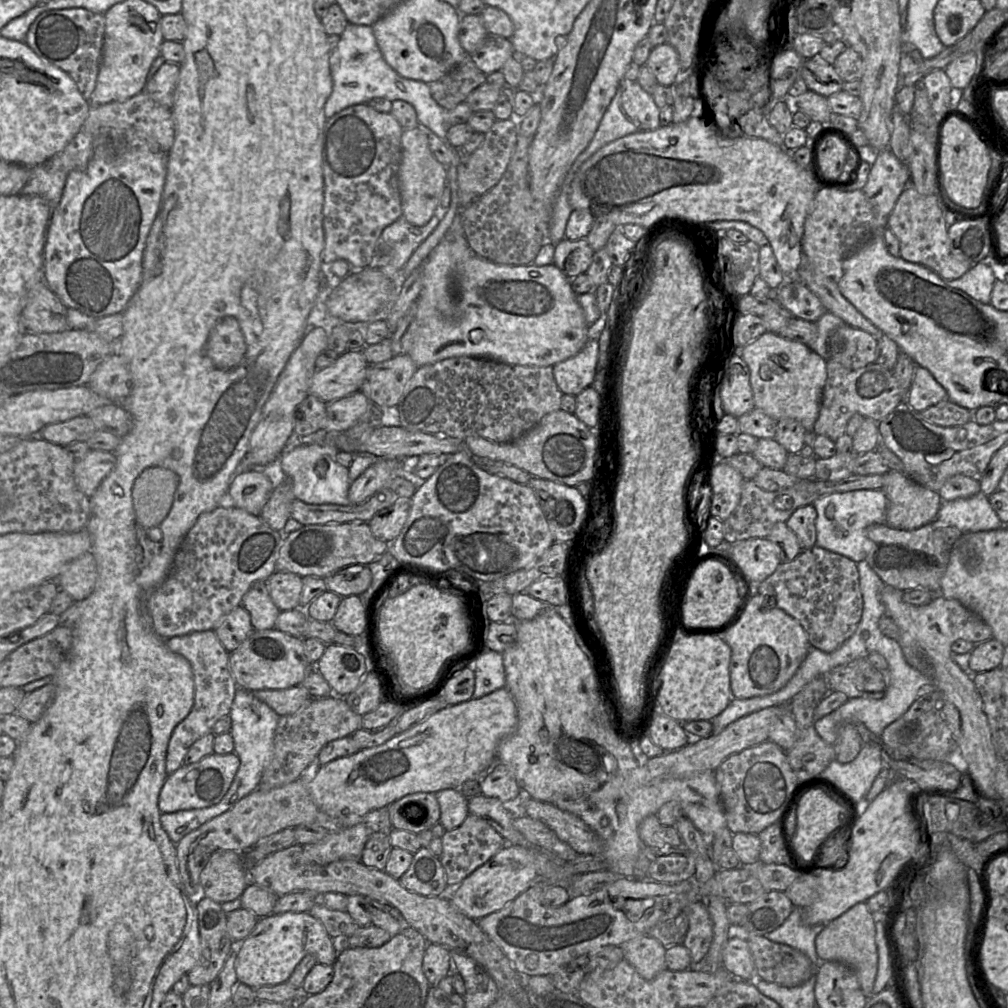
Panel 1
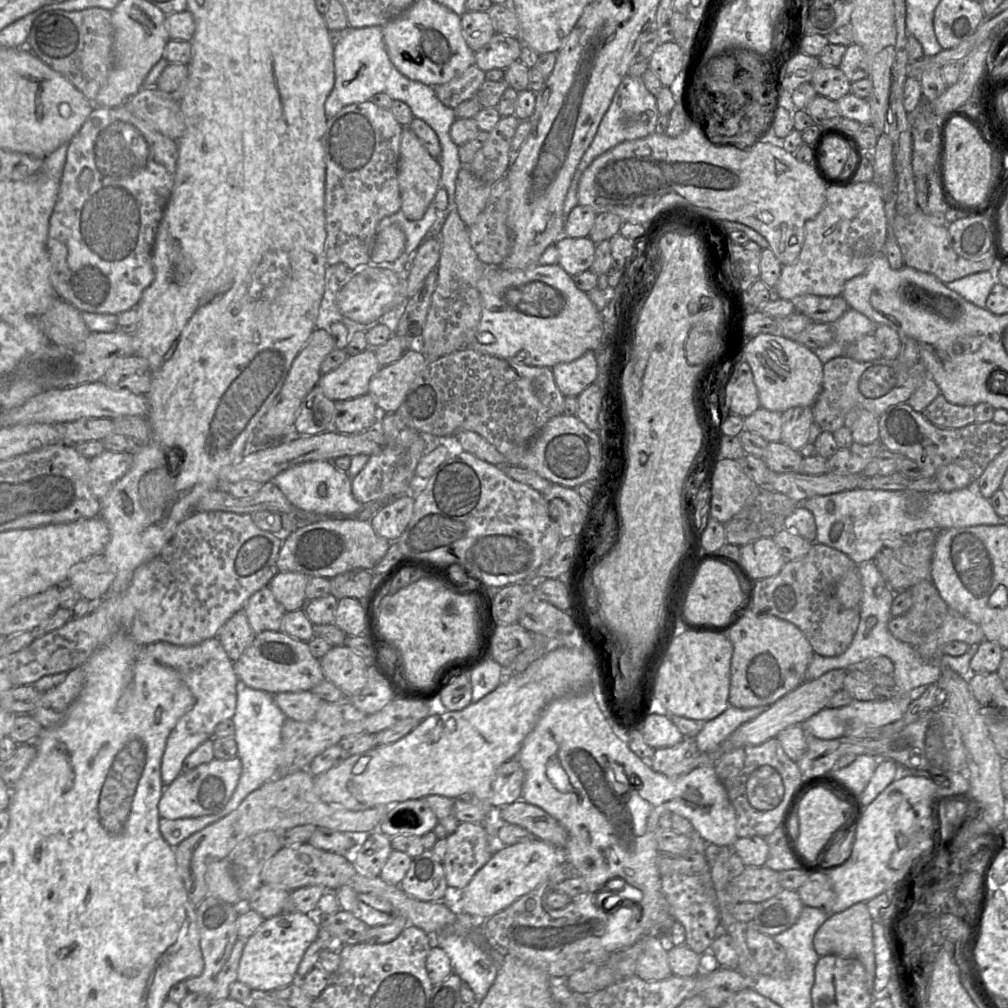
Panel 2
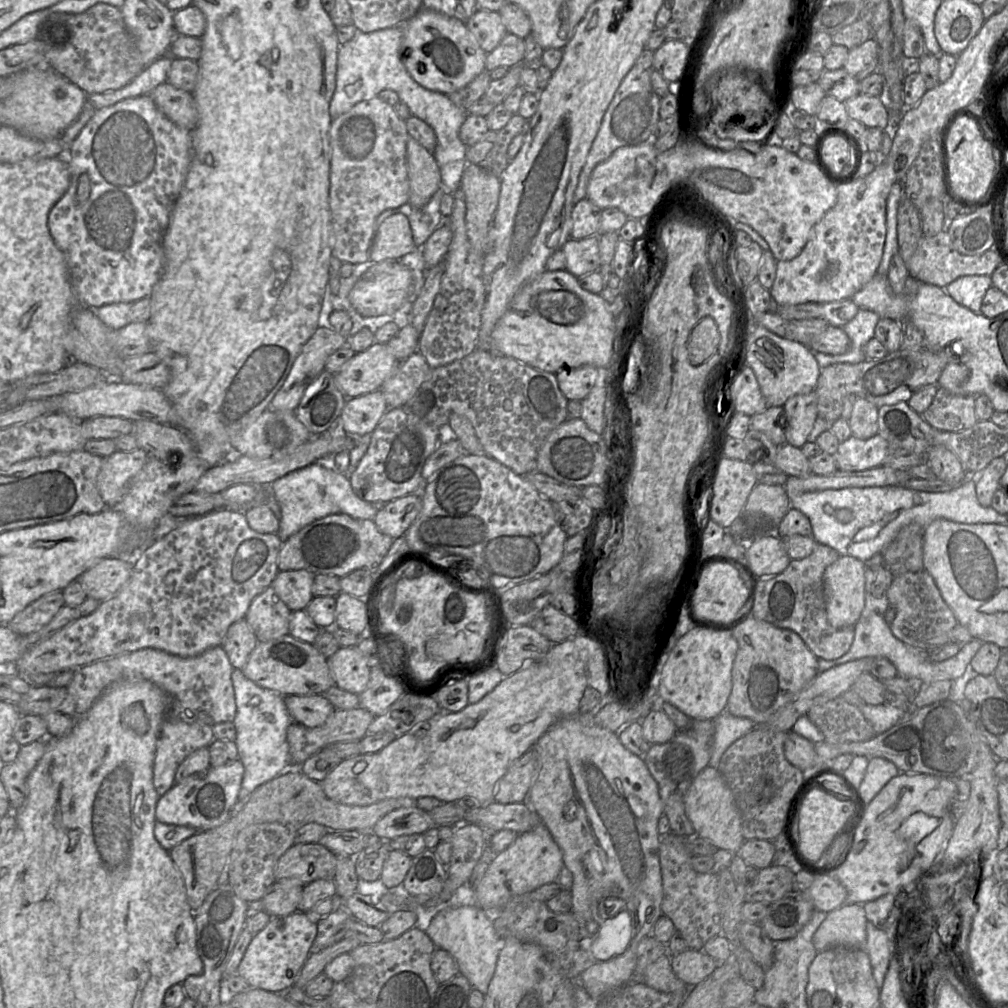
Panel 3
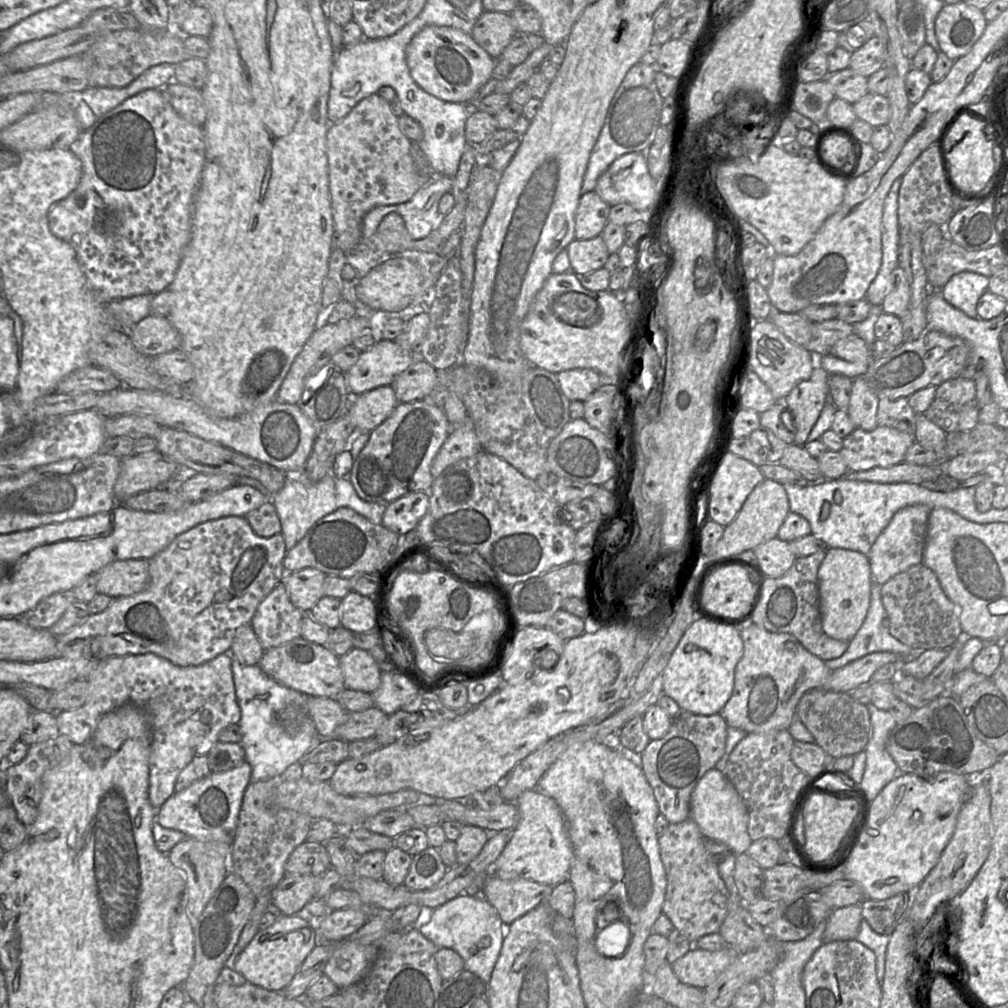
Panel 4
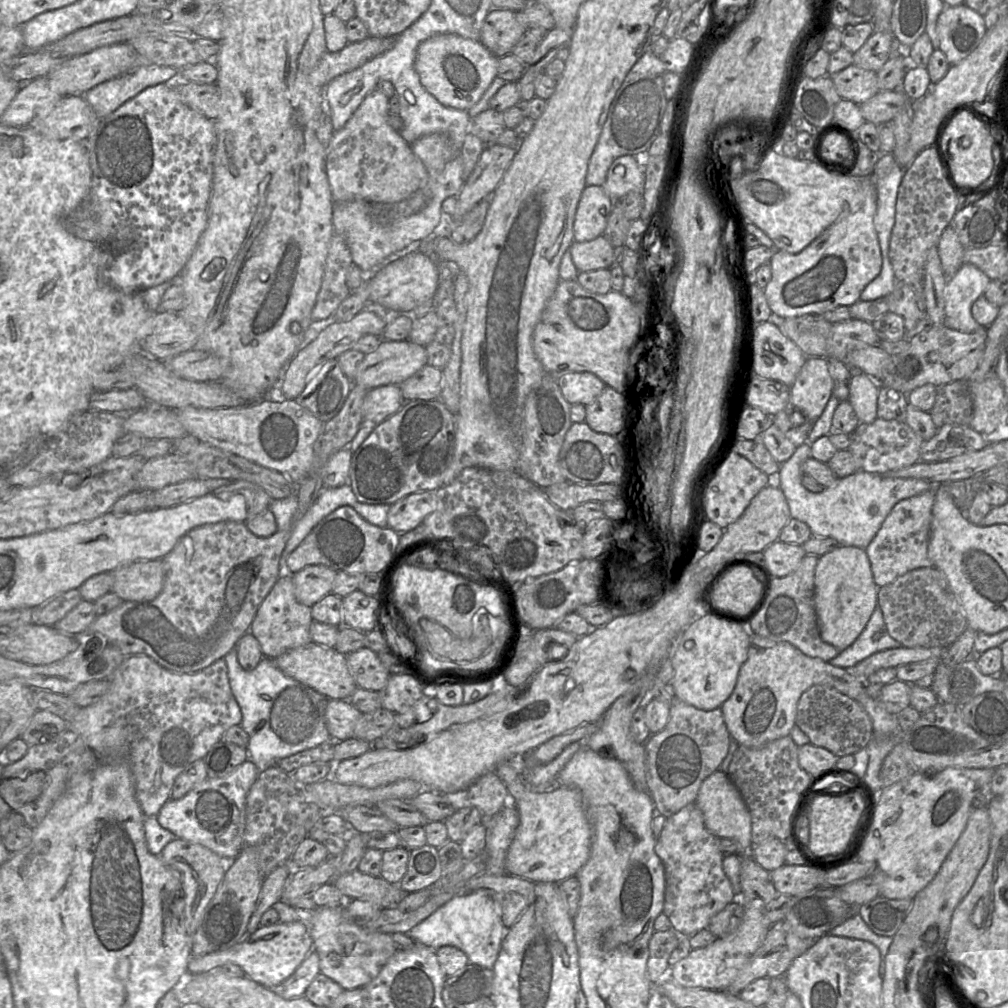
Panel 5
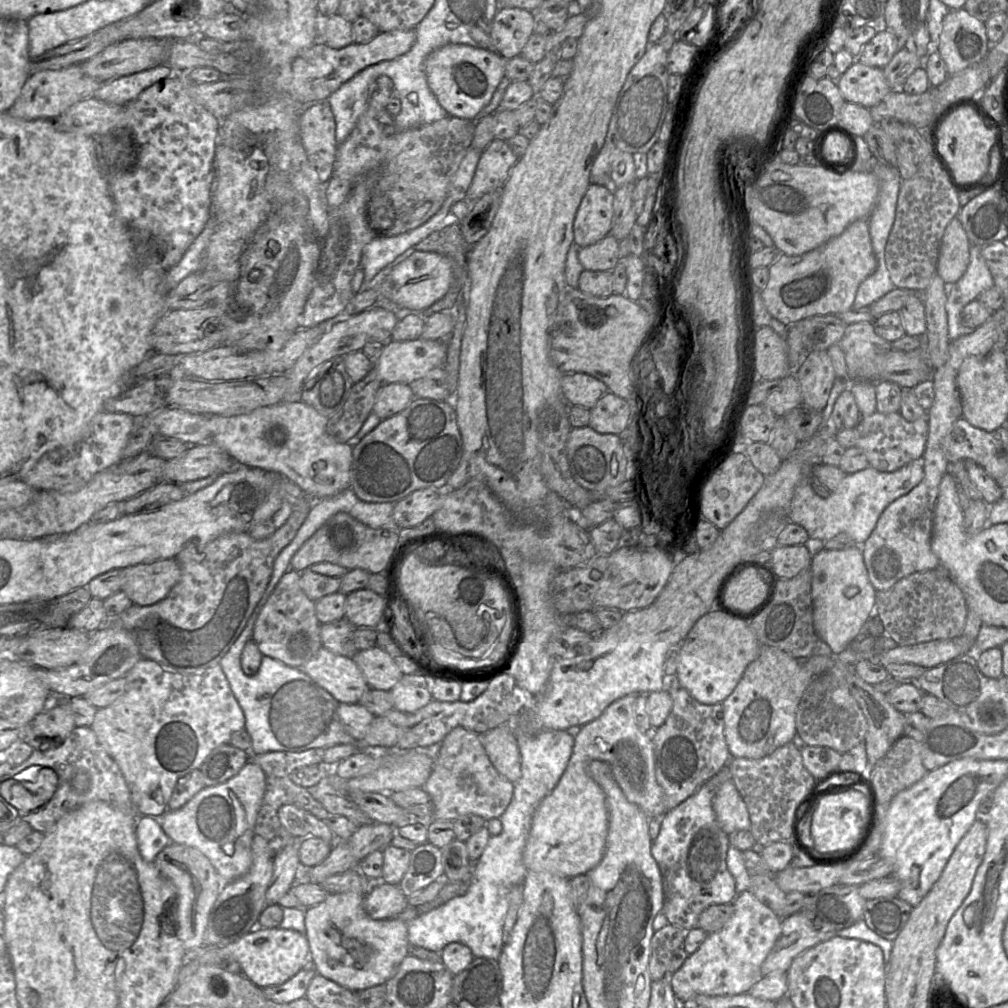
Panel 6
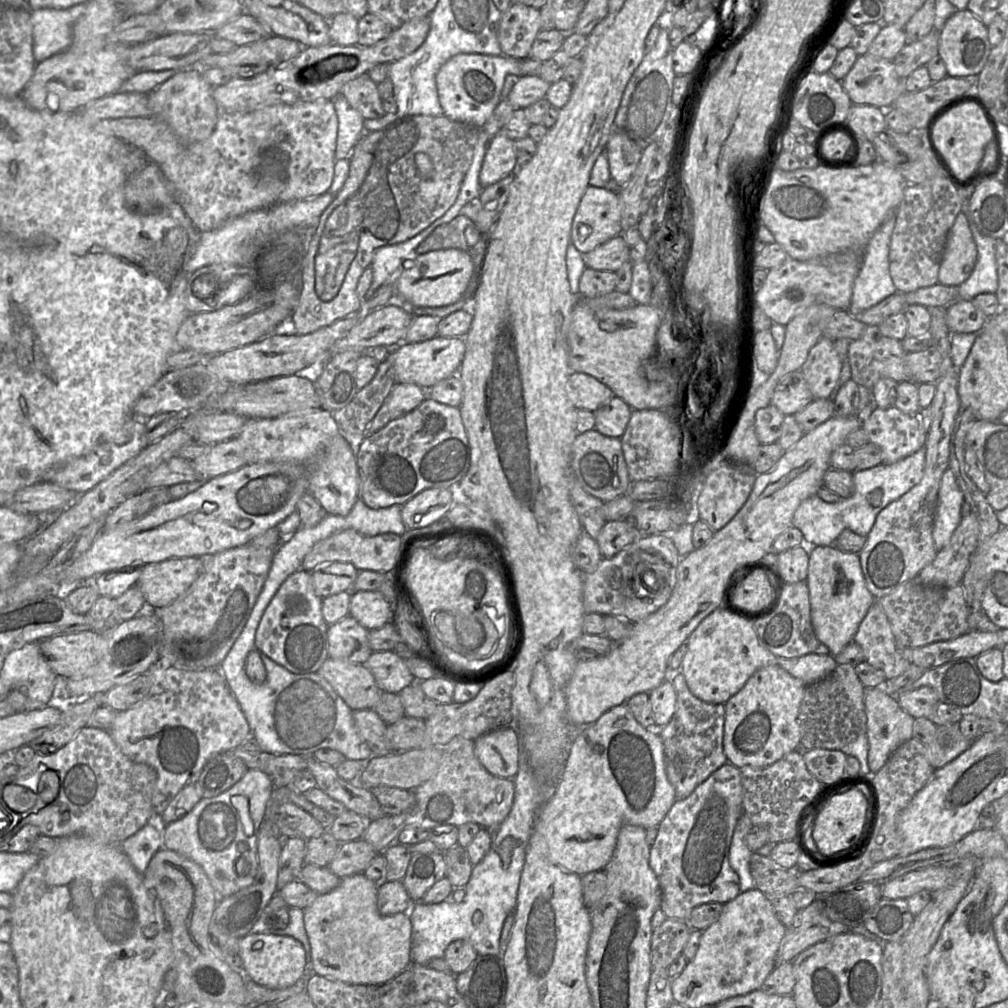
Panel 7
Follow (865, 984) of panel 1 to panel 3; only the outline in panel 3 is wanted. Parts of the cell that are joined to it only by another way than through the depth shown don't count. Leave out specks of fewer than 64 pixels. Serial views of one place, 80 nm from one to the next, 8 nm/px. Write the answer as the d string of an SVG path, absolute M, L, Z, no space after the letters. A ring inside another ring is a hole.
M843 904L828 912L813 936L817 952L844 946L865 950L867 917L863 904Z

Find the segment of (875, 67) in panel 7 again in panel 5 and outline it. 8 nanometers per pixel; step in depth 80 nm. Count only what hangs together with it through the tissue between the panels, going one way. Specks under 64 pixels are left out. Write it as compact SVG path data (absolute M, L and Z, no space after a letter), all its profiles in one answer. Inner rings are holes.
M854 64L831 77L840 97L856 104L864 103L880 91L877 72L859 68Z

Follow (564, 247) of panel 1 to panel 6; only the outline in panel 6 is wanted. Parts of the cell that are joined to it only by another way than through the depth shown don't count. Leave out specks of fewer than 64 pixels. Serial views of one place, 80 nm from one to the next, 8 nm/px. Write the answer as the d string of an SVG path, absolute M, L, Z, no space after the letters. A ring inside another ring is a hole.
M607 235L593 245L579 248L578 259L585 270L612 271L619 258L619 241Z

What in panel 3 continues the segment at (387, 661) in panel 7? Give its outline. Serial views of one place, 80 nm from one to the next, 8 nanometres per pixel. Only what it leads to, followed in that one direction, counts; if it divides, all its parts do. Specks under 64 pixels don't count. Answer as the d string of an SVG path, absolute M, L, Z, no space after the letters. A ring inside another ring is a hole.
M357 646L340 647L327 658L327 664L335 685L340 689L357 695L366 690L371 667Z

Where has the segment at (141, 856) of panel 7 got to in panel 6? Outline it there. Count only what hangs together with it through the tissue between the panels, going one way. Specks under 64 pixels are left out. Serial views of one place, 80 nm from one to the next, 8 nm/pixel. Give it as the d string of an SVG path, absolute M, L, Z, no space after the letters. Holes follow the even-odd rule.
M141 815L137 819L135 834L139 853L146 862L153 862L158 853L171 842L158 821L151 816Z

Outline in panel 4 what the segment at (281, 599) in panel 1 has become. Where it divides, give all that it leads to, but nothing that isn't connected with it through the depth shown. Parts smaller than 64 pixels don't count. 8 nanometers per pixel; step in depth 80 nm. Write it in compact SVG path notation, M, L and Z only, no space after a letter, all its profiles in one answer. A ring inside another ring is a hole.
M307 567L295 572L287 572L283 582L292 603L302 612L309 612L324 596L323 585L326 574Z

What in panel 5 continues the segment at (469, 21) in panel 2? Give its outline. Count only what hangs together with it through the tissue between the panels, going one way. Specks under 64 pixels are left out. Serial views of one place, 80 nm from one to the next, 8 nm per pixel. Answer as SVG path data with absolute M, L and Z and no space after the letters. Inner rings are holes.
M492 8L483 22L479 42L495 57L502 58L511 54L514 46L525 35L527 29L521 22L521 13L507 9Z

